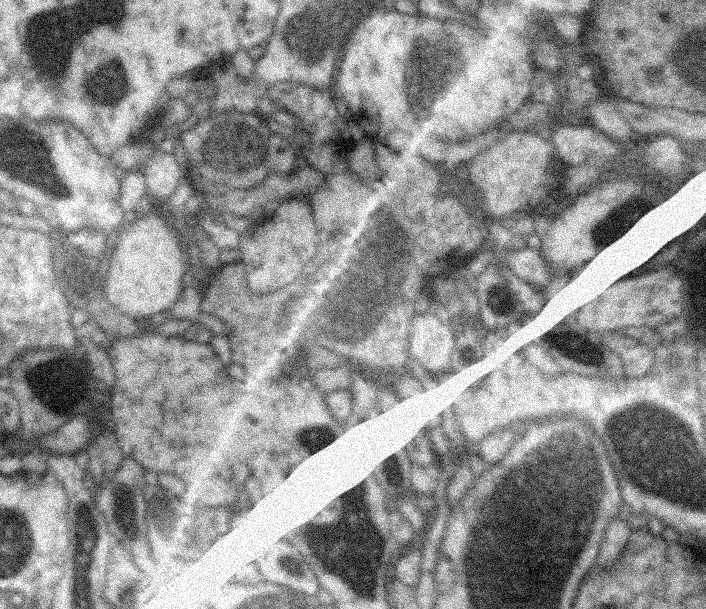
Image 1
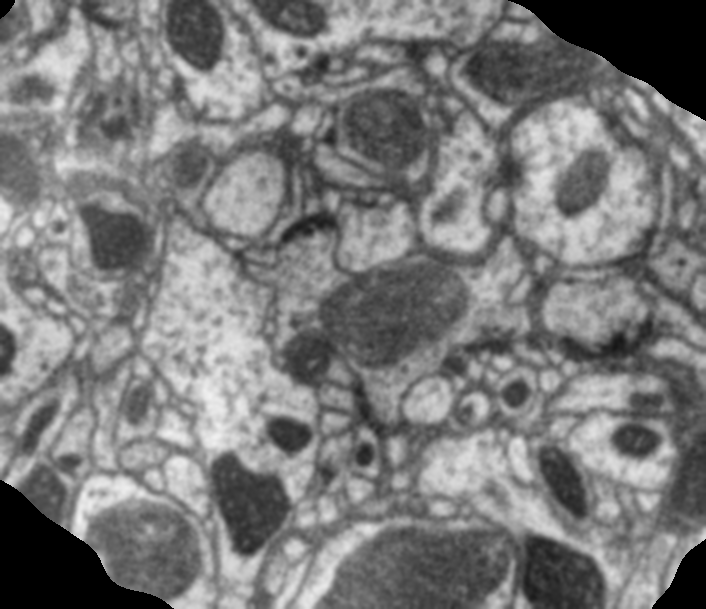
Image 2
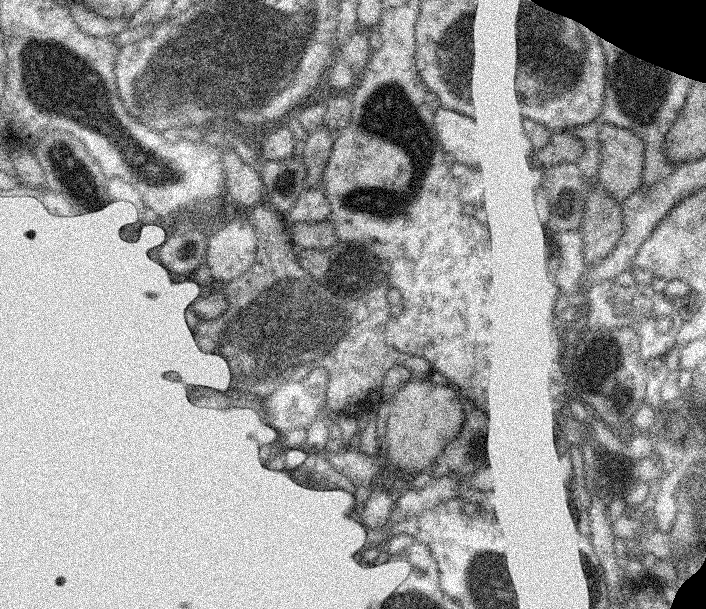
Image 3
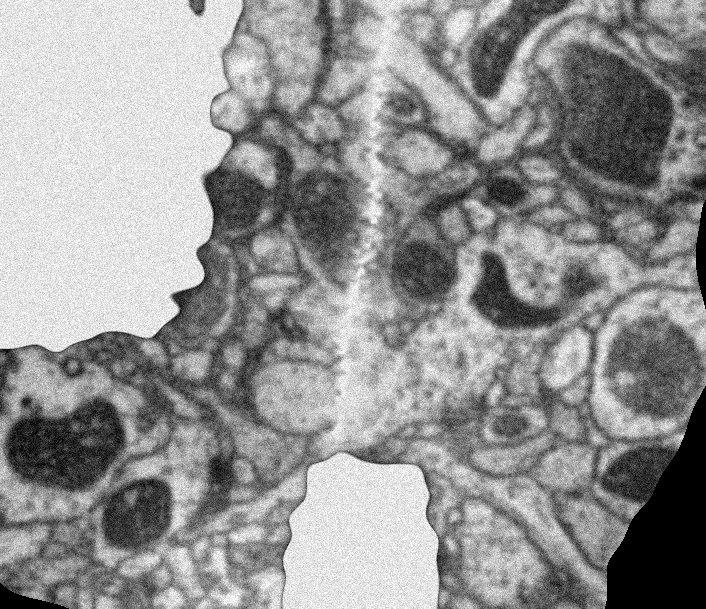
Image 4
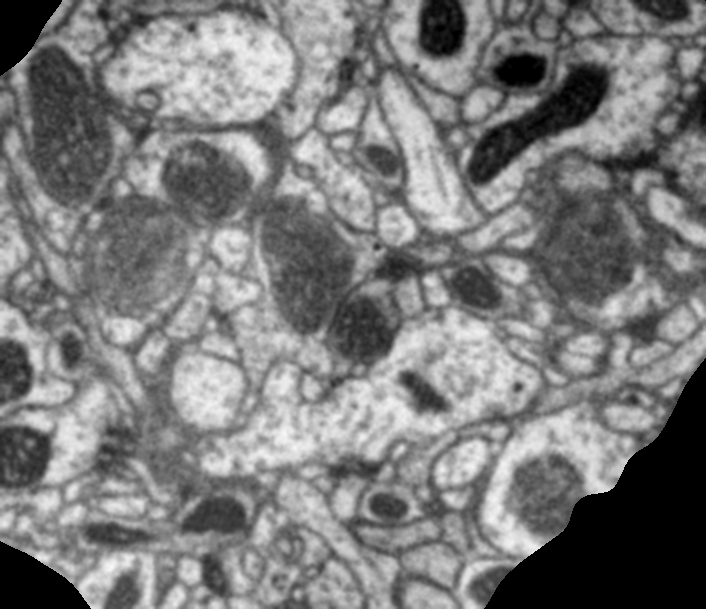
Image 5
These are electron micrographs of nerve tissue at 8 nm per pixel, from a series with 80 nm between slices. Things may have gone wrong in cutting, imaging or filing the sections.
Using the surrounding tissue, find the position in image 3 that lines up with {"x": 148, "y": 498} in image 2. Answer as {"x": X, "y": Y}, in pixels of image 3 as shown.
{"x": 533, "y": 110}

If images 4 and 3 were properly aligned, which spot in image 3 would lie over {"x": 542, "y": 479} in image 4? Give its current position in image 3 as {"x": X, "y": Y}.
{"x": 628, "y": 182}

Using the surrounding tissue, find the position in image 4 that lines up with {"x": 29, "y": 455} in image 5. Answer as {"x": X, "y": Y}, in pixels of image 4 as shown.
{"x": 150, "y": 511}

